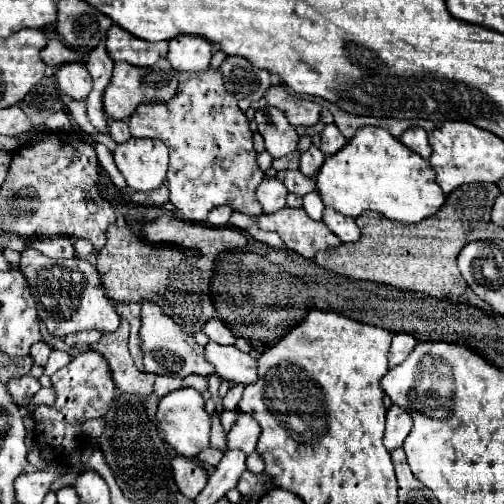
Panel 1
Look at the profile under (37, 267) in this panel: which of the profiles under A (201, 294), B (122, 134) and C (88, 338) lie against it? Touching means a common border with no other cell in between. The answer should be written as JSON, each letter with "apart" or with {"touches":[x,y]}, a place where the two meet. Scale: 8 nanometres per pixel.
{"A":{"touches":[102,285]},"B":"apart","C":{"touches":[82,330]}}

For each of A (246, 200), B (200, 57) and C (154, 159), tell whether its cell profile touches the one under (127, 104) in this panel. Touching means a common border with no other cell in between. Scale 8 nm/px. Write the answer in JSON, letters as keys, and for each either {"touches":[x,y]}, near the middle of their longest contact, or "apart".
{"A":{"touches":[159,101]},"B":{"touches":[173,67]},"C":"apart"}

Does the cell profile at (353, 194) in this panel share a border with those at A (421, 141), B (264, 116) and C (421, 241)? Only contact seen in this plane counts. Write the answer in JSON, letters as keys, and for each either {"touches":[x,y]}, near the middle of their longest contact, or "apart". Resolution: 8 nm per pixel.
{"A":{"touches":[412,150]},"B":"apart","C":{"touches":[400,221]}}

